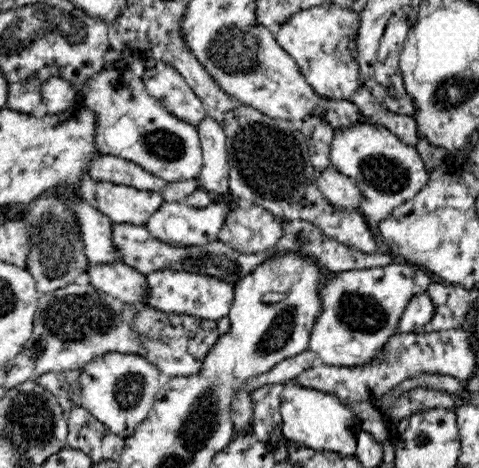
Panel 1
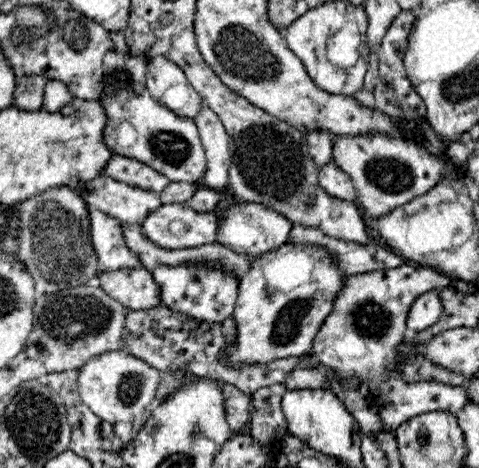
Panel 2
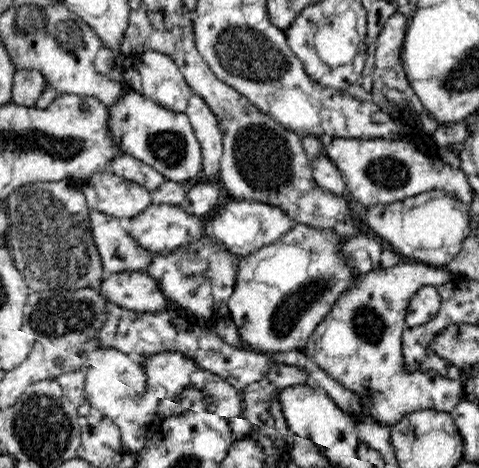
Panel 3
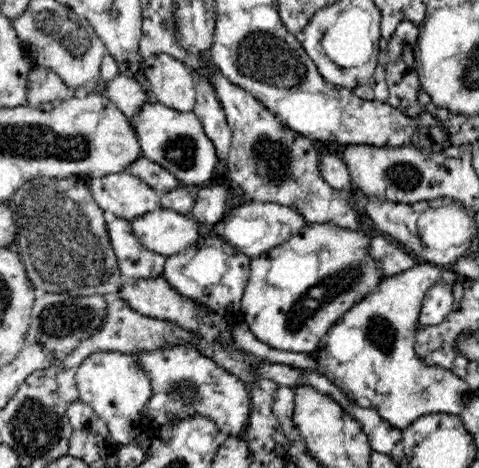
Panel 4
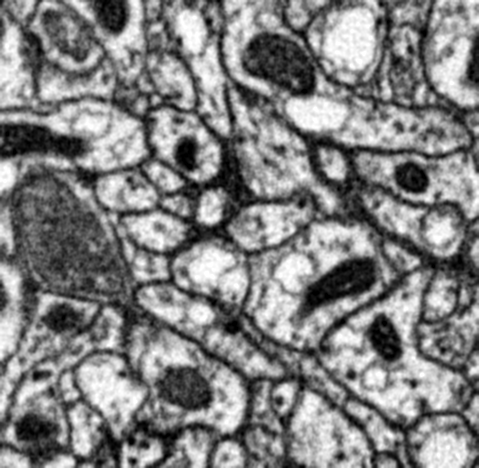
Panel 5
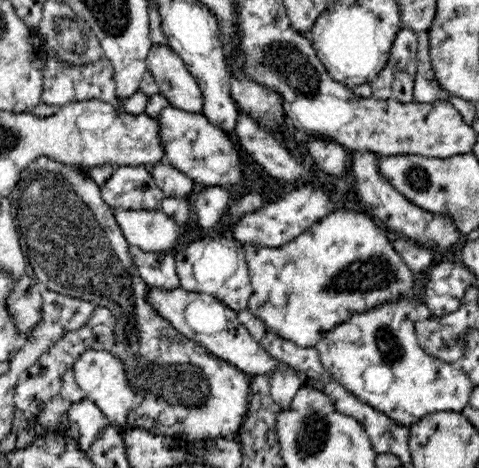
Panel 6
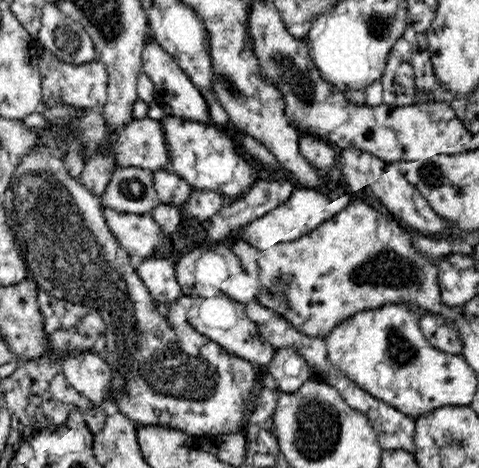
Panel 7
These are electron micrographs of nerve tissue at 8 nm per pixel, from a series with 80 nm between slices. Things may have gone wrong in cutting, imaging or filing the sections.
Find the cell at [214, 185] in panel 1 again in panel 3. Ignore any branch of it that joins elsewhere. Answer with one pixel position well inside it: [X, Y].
[206, 127]

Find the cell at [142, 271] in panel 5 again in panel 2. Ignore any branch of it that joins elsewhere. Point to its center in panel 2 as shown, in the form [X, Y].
[107, 240]

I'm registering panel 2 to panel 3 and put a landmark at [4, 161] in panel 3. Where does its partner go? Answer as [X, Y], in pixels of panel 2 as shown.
[12, 163]

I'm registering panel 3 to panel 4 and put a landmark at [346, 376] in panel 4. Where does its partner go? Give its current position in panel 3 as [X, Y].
[338, 374]

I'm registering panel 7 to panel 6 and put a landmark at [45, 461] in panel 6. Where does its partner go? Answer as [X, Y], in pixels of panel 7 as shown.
[52, 457]

